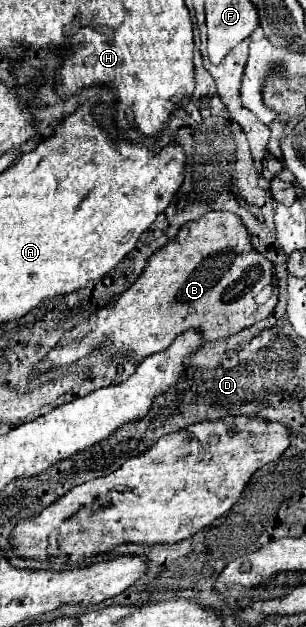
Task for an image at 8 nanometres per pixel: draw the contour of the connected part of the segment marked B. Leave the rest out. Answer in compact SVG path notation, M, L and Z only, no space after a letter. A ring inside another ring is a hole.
M209 211L201 219L183 225L177 237L173 237L165 247L157 249L147 259L147 265L139 279L125 293L121 293L103 309L95 311L87 321L67 331L57 343L57 347L37 365L37 371L43 373L57 365L71 365L77 359L87 357L97 347L107 349L111 353L125 351L135 361L141 361L139 357L147 357L167 349L173 343L173 339L187 329L199 329L205 341L229 337L269 317L277 301L279 283L275 275L275 265L251 245L251 233L243 225L241 217L229 211Z

